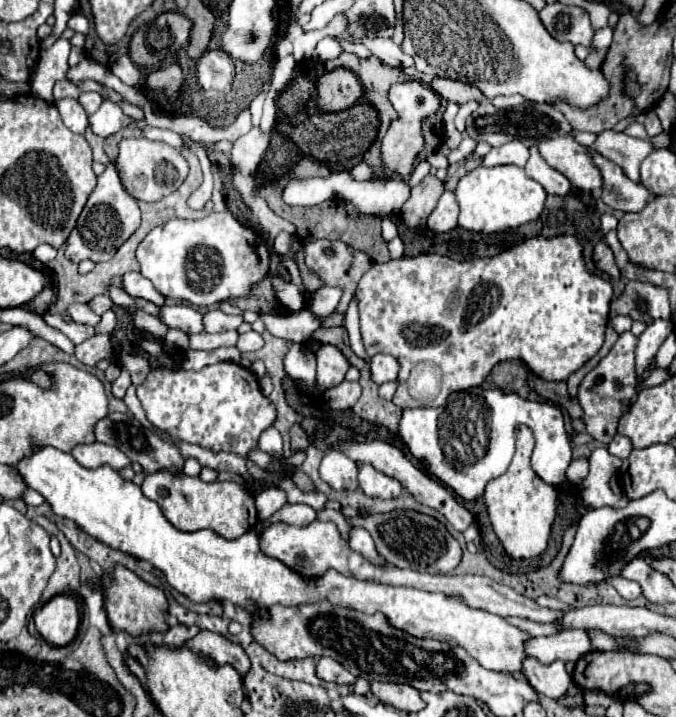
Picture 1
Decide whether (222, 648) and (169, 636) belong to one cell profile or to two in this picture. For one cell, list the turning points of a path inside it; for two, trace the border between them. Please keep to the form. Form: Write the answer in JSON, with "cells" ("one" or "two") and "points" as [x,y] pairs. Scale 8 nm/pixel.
{"cells":"two","points":[[185,648],[186,645],[193,638],[198,637],[200,631]]}

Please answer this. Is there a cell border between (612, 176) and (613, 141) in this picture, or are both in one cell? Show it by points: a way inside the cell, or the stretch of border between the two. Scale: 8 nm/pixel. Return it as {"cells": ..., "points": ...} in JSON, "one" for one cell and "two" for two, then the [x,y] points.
{"cells":"two","points":[[592,151],[598,152],[601,156],[607,158],[608,161],[619,166],[629,180],[640,183]]}

